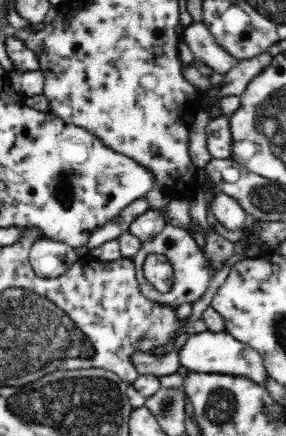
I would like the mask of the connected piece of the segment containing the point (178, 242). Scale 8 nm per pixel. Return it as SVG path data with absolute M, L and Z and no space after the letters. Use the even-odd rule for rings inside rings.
M168 225L165 230L156 236L152 242L142 244L142 248L133 258L134 265L136 265L137 281L140 284L140 290L148 300L159 302L160 304L171 304L172 306L180 306L186 302L196 302L206 289L208 288L210 279L213 278L213 270L211 268L204 268L207 263L204 261L204 256L198 244L190 237L187 231L179 227L172 227ZM150 254L162 254L168 258L170 264L173 265L173 280L171 289L168 292L160 292L156 290L150 282L146 281L146 274L144 273L144 264L146 257Z

